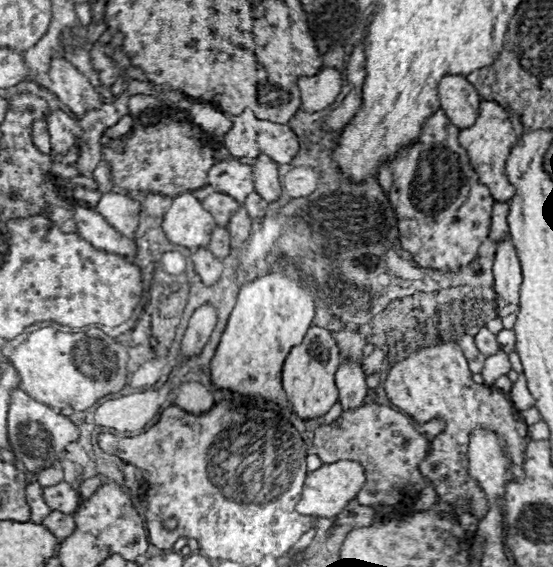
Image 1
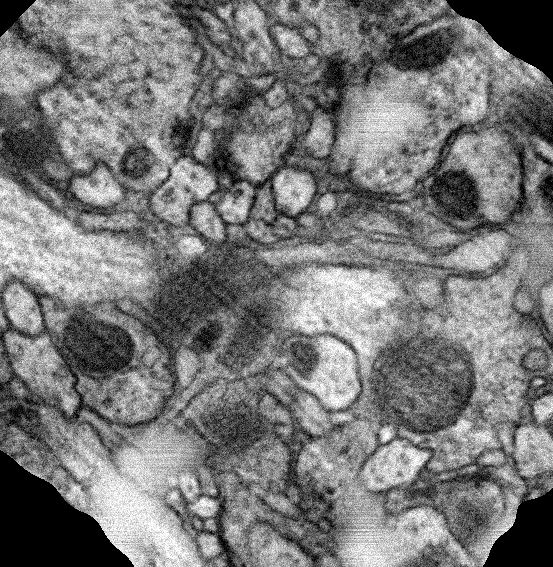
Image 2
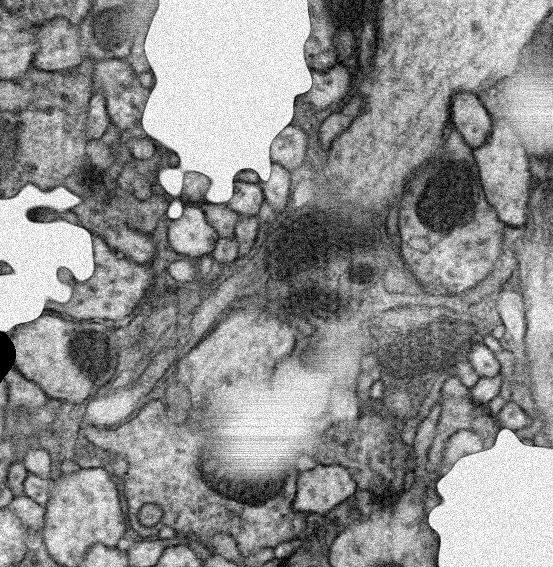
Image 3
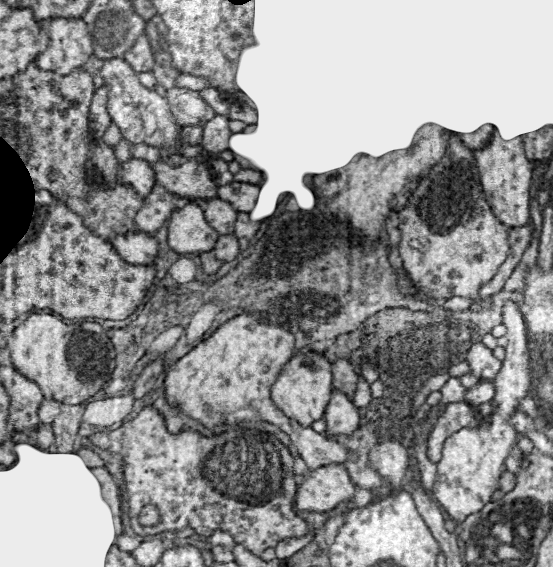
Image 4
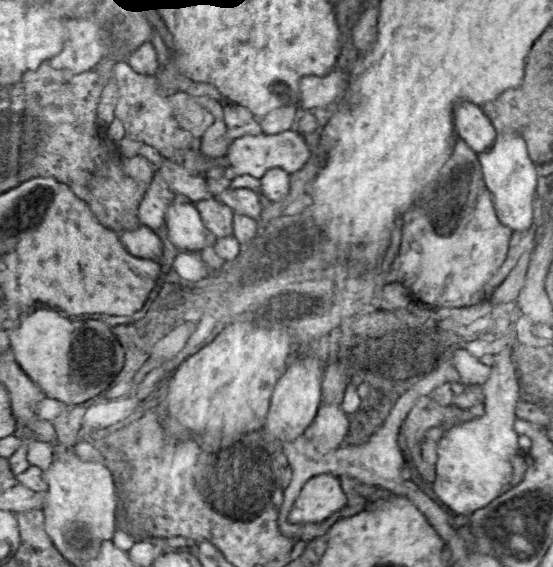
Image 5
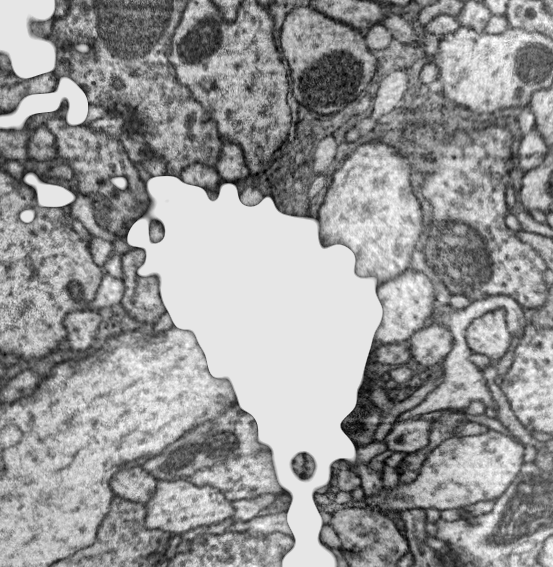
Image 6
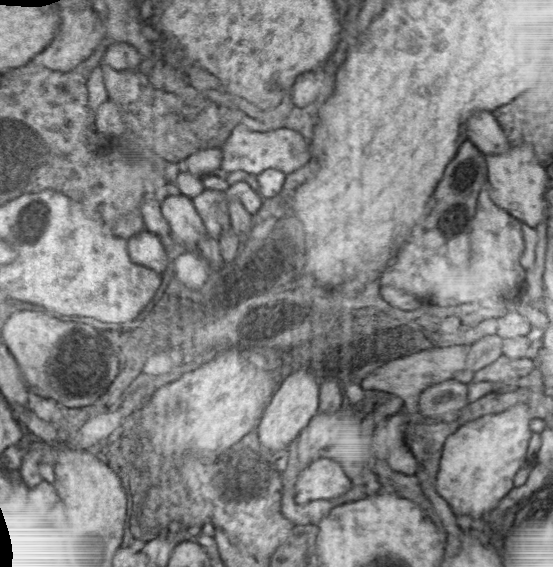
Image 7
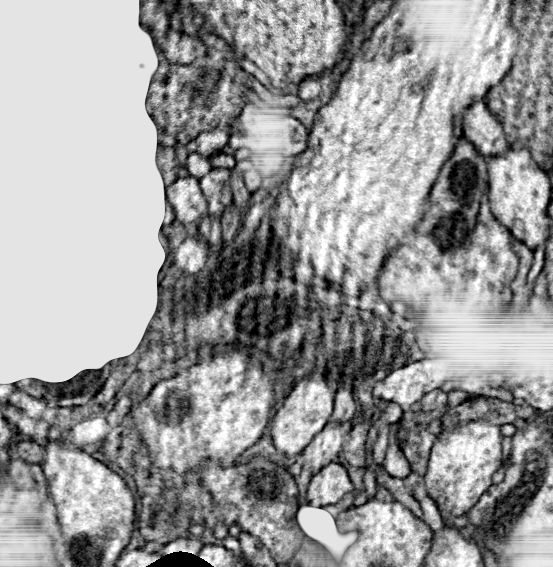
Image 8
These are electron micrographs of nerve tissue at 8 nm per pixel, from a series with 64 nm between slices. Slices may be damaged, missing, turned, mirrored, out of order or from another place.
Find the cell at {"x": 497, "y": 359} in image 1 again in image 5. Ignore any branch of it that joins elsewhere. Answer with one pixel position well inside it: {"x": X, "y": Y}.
{"x": 466, "y": 400}

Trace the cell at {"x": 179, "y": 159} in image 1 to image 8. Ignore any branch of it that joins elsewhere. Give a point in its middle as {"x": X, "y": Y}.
{"x": 199, "y": 167}

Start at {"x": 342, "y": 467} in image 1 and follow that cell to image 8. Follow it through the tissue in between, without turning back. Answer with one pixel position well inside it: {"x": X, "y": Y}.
{"x": 331, "y": 484}

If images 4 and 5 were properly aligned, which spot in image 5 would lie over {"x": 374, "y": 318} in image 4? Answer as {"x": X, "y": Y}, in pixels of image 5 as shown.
{"x": 365, "y": 318}

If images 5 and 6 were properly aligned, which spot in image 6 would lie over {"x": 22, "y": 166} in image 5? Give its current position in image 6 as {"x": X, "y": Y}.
{"x": 158, "y": 27}

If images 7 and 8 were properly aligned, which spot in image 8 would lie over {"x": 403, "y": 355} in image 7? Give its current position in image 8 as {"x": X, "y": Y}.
{"x": 404, "y": 366}

